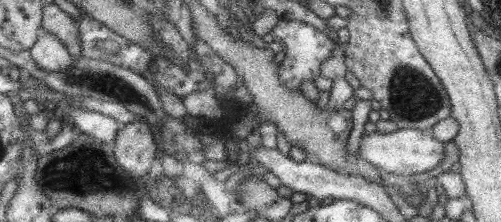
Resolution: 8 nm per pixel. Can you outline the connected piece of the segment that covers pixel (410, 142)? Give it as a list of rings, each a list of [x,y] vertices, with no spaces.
[[[412,127],[411,129],[397,129],[389,134],[379,134],[377,131],[365,134],[360,142],[357,156],[382,172],[409,176],[433,170],[445,158],[445,148],[440,141],[431,136],[429,129],[416,130]]]

